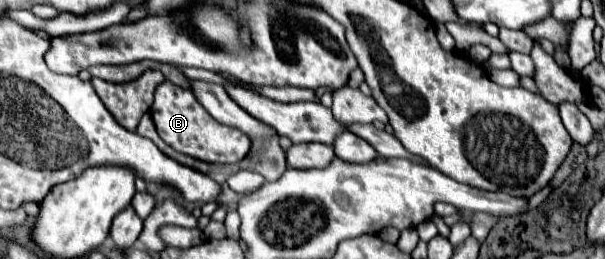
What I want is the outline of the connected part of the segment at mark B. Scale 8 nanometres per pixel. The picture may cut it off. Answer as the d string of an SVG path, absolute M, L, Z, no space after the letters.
M164 81L158 85L150 115L152 115L152 121L156 125L158 135L172 149L176 149L178 153L190 155L194 159L200 159L206 163L238 163L250 151L250 139L242 131L216 123L204 111L204 107L200 107L200 103L196 101L196 97L192 95L190 89L176 87L170 81Z

